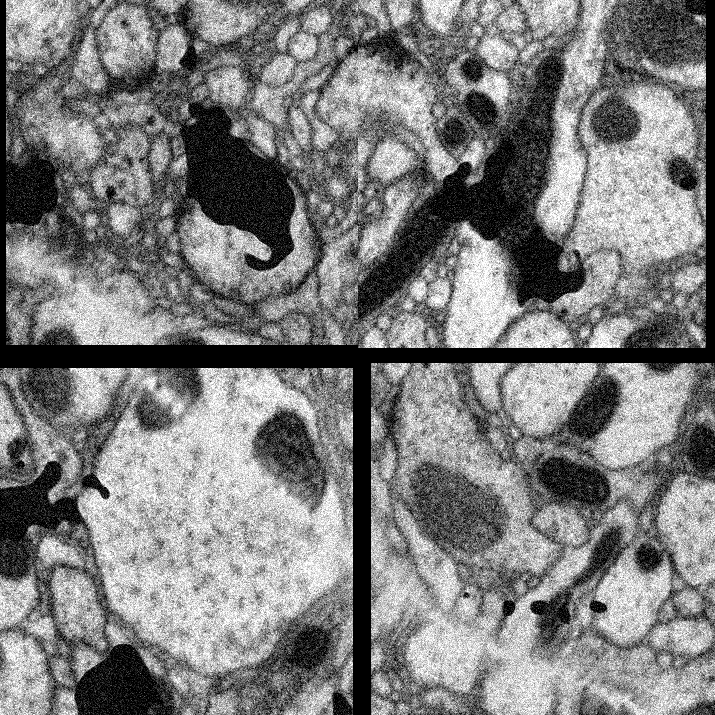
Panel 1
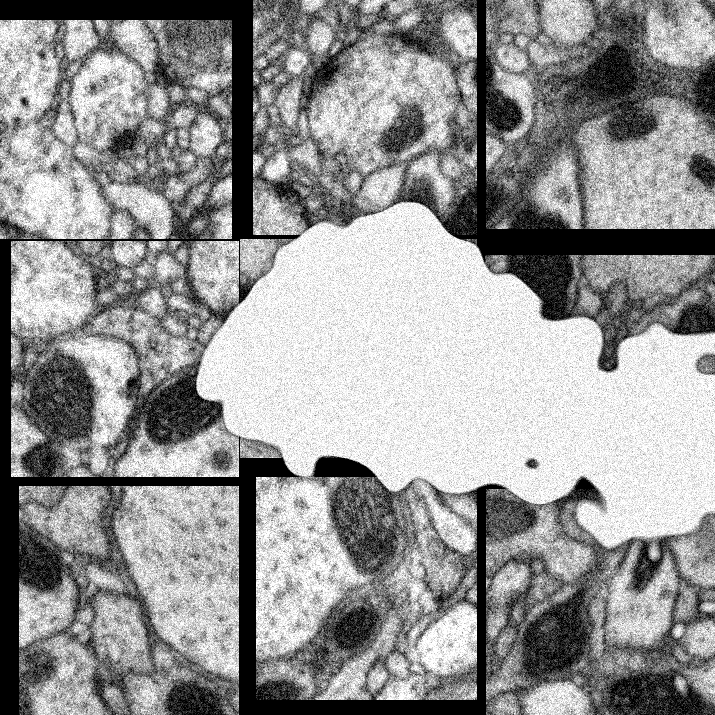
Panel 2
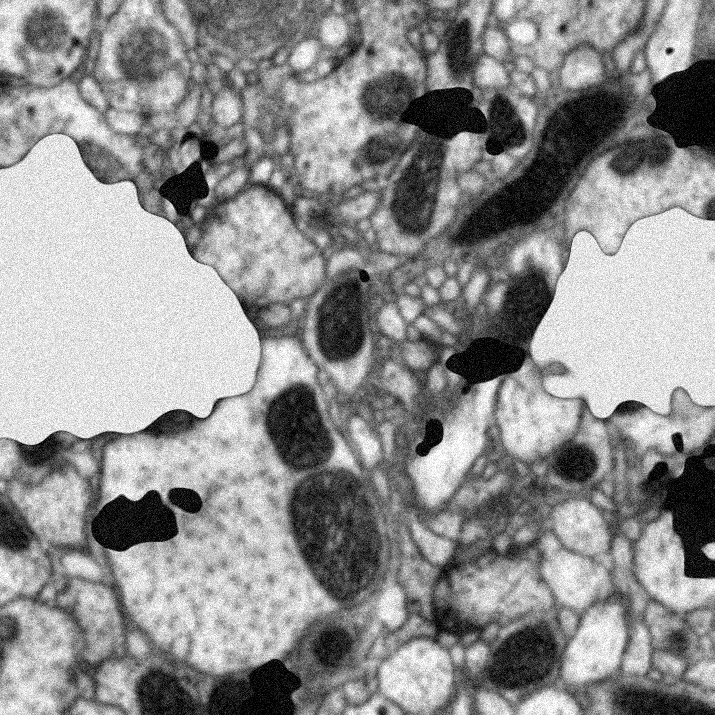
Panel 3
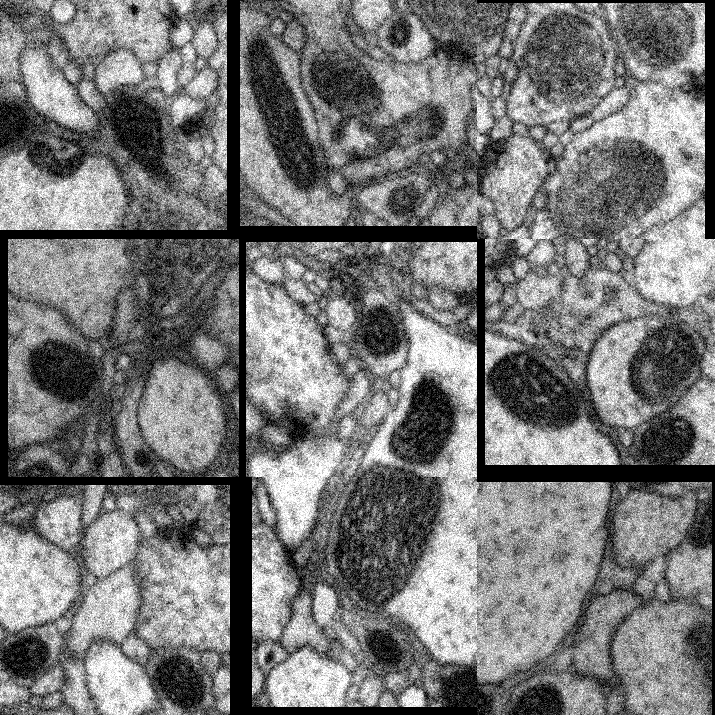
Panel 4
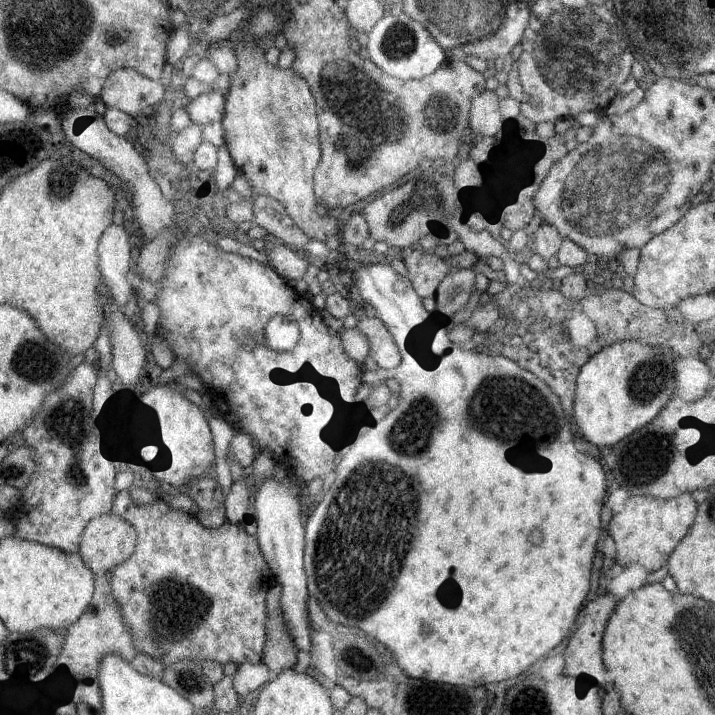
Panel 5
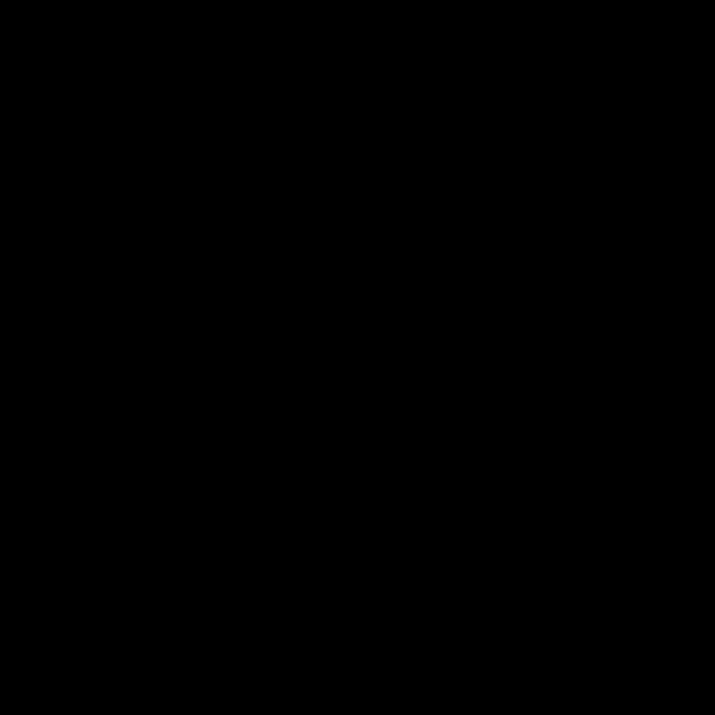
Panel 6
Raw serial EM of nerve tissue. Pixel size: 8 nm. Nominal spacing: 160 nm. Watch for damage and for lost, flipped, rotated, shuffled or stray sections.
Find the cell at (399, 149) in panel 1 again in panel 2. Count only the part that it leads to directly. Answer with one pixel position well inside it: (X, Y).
(379, 191)

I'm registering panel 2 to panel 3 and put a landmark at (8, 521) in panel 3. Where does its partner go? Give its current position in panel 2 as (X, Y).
(38, 552)

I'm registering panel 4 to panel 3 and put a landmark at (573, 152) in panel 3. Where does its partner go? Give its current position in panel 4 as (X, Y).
(129, 143)

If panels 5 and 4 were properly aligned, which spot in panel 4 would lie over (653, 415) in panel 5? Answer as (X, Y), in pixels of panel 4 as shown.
(660, 402)

